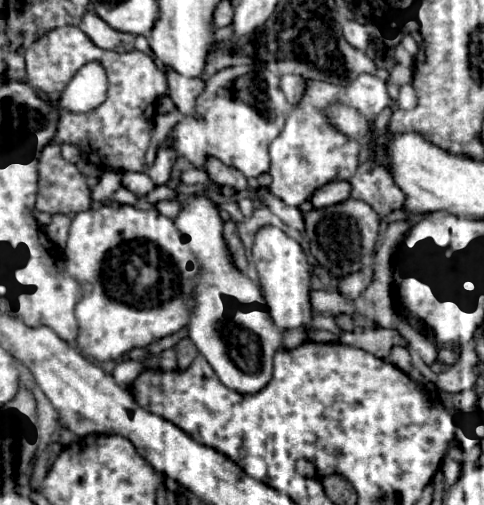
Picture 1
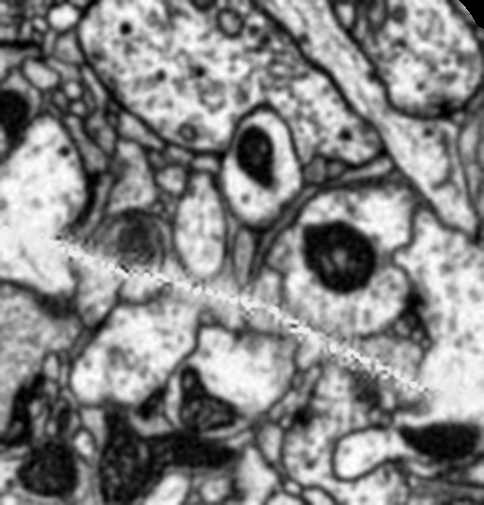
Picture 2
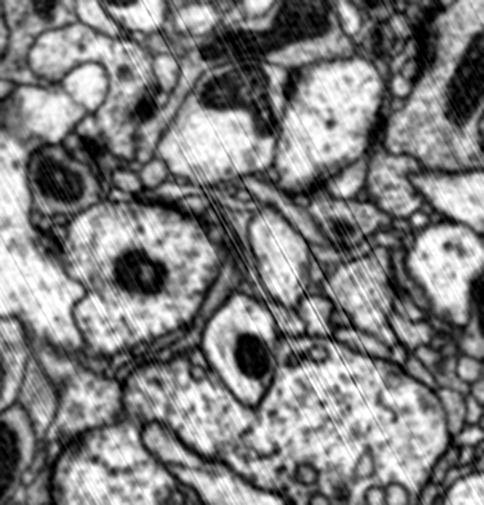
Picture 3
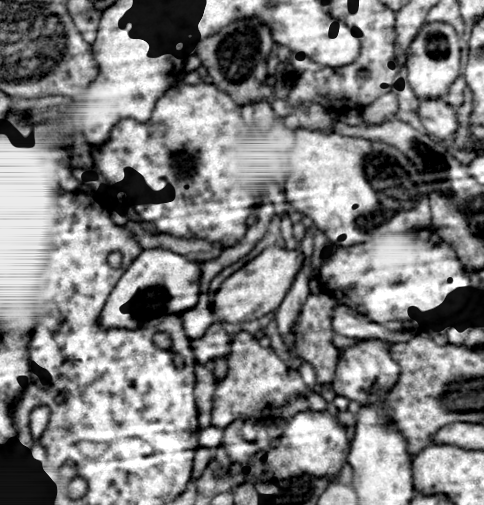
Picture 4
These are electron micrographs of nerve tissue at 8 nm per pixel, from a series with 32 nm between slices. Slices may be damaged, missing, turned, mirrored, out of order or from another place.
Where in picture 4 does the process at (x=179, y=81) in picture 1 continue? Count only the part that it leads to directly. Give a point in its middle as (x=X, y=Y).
(x=383, y=110)

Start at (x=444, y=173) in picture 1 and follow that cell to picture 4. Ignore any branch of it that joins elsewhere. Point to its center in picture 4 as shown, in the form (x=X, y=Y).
(x=380, y=459)

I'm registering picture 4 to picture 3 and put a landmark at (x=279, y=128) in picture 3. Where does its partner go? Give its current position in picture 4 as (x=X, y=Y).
(x=371, y=239)

